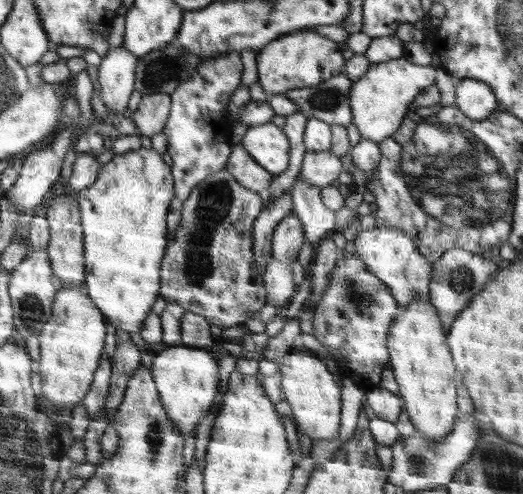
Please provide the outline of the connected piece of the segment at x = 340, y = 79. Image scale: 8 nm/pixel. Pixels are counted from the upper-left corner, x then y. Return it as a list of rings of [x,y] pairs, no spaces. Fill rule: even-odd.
[[[345,71],[333,75],[330,81],[305,88],[295,88],[282,93],[287,99],[295,103],[296,111],[307,118],[315,118],[328,124],[347,126],[353,121],[351,103],[349,103],[349,92],[353,82],[346,75]]]

